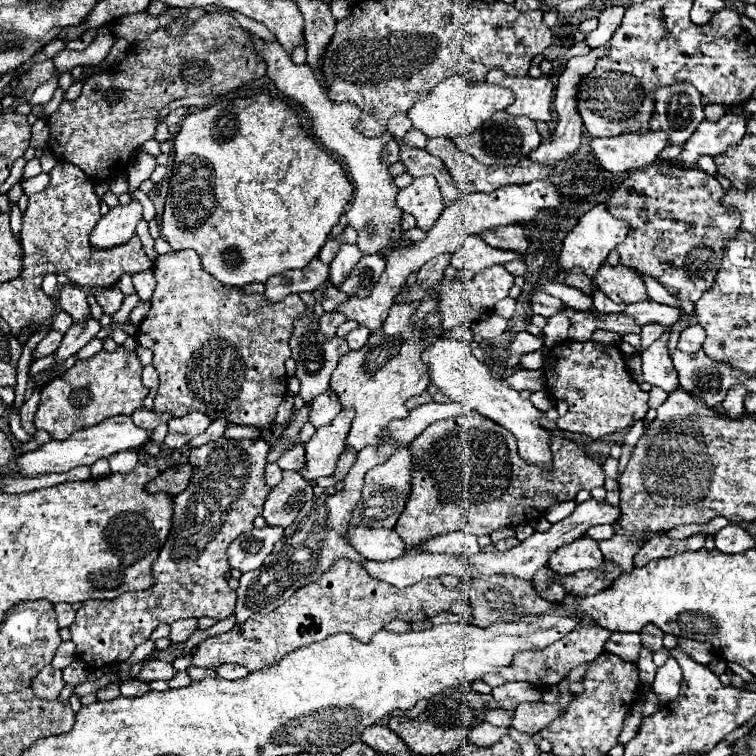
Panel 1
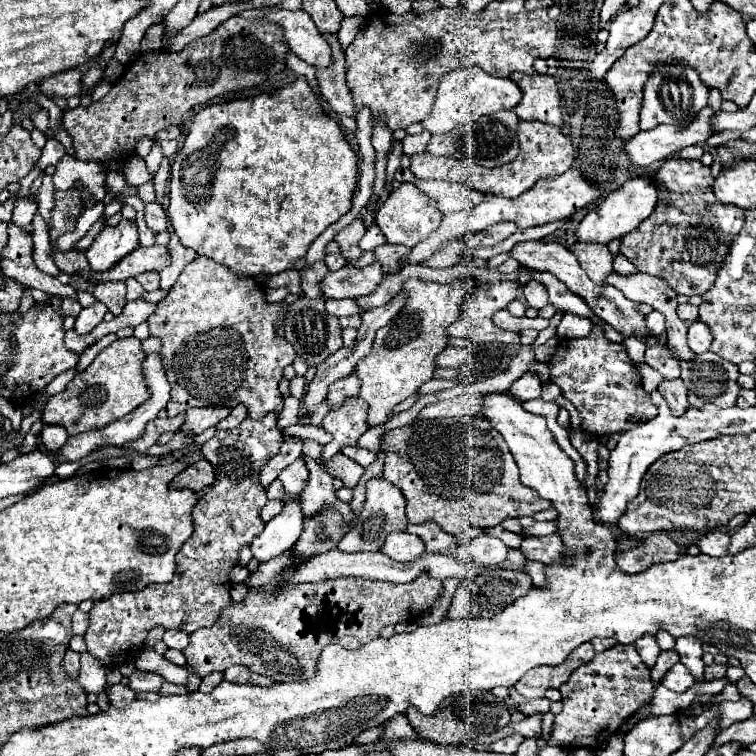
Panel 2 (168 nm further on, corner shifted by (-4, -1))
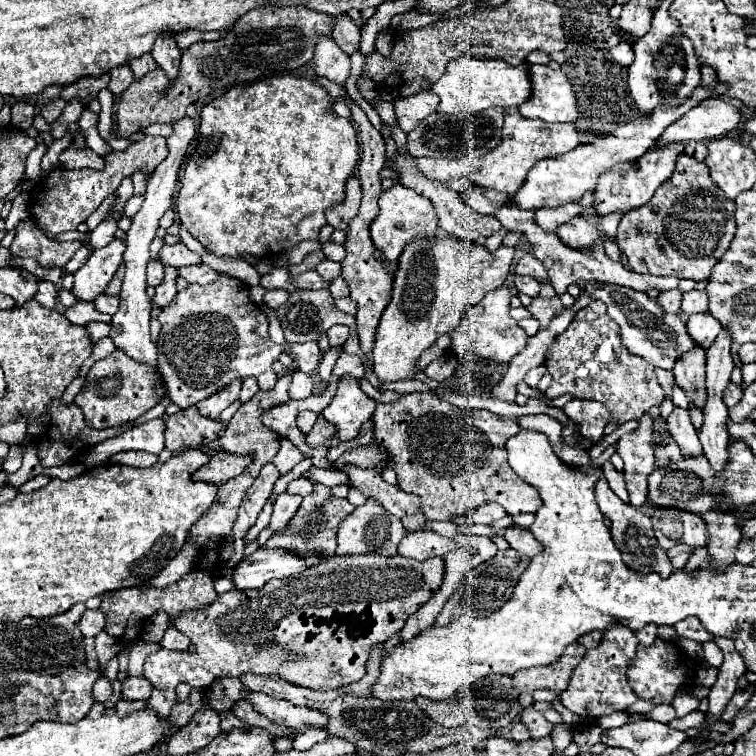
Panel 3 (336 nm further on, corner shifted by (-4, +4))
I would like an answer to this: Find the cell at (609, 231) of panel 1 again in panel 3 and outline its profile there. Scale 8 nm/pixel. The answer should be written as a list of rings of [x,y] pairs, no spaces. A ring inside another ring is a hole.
[[[672,143],[666,145],[664,149],[660,149],[658,145],[648,149],[648,153],[644,153],[644,157],[624,163],[624,165],[616,165],[616,169],[612,169],[612,173],[604,173],[604,177],[598,179],[596,191],[594,191],[594,211],[598,215],[606,215],[606,213],[630,213],[632,209],[638,209],[640,205],[646,205],[656,189],[668,181],[668,177],[674,171],[674,163],[676,157],[684,151],[686,143]]]

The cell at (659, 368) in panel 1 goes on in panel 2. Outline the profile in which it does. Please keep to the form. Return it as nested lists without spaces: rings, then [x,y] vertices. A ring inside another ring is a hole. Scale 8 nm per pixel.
[[[664,380],[660,384],[658,392],[666,398],[666,402],[674,414],[684,414],[684,410],[688,410],[690,404],[686,400],[686,390],[684,390],[682,380]]]

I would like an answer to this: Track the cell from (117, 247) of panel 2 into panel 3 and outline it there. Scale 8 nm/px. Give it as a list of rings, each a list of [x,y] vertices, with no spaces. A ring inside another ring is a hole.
[[[114,237],[106,247],[92,251],[88,261],[74,273],[72,293],[82,301],[94,301],[94,297],[104,293],[106,285],[122,263],[124,249],[126,241]]]

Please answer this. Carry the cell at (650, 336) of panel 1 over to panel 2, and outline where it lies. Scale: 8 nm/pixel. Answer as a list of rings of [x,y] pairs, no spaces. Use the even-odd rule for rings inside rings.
[[[656,310],[646,316],[646,324],[648,324],[648,328],[650,328],[654,334],[664,332],[664,316],[662,316],[660,312],[656,312]]]

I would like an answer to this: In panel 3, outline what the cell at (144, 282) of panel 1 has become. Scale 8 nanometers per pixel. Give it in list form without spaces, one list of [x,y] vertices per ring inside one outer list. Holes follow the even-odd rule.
[[[150,259],[146,279],[148,279],[148,285],[158,287],[164,281],[164,265],[160,265],[160,261],[156,261],[156,259]]]

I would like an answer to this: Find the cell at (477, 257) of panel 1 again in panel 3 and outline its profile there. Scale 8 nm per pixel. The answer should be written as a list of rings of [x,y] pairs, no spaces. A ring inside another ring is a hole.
[[[588,281],[580,289],[584,293],[588,293],[592,299],[600,299],[608,305],[608,315],[620,325],[624,347],[630,353],[644,357],[654,367],[672,369],[674,361],[682,353],[686,353],[688,349],[694,347],[694,341],[688,335],[686,325],[682,323],[682,319],[678,315],[664,313],[658,307],[656,299],[650,299],[646,293],[634,291],[634,289],[628,289],[628,287],[620,287],[620,285],[604,285],[604,283],[596,283],[596,281]]]

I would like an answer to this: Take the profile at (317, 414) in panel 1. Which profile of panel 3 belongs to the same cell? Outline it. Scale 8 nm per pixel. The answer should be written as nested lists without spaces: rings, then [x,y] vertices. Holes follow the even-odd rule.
[[[342,353],[334,365],[332,371],[336,377],[344,377],[344,375],[352,375],[352,377],[364,377],[364,367],[360,357],[350,355],[350,353]]]

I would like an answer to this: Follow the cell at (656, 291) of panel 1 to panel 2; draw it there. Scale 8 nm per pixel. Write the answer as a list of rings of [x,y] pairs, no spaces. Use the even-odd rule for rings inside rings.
[[[616,254],[614,256],[614,270],[618,274],[632,274],[632,272],[636,272],[636,268],[622,254]]]

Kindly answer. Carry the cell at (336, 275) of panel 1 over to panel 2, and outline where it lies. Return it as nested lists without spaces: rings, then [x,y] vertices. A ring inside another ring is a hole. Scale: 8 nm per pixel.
[[[354,220],[352,224],[348,224],[346,228],[342,228],[342,230],[334,236],[334,240],[340,244],[342,256],[344,256],[346,260],[356,260],[356,258],[362,254],[362,250],[358,248],[358,240],[364,236],[364,232],[366,232],[366,228],[364,228],[362,220]]]

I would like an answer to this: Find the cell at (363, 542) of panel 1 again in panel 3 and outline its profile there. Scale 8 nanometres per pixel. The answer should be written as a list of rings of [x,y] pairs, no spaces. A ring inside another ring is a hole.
[[[434,531],[406,533],[404,539],[398,543],[398,555],[410,557],[410,559],[416,559],[416,561],[426,561],[430,557],[444,555],[452,549],[456,549],[456,543],[448,537],[434,533]]]

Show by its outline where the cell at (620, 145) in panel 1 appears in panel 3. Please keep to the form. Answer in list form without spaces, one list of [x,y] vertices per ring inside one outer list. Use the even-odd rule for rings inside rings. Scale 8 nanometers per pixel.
[[[708,97],[692,107],[678,121],[668,125],[658,139],[658,145],[664,147],[674,141],[710,141],[738,129],[740,121],[740,109],[732,107],[720,97]]]

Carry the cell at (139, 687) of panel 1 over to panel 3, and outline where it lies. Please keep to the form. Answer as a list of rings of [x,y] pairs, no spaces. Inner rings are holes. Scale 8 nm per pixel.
[[[102,675],[102,677],[94,683],[92,693],[94,693],[94,699],[96,699],[96,701],[106,703],[106,701],[112,697],[112,683],[110,683],[110,679],[108,679],[106,675]]]

